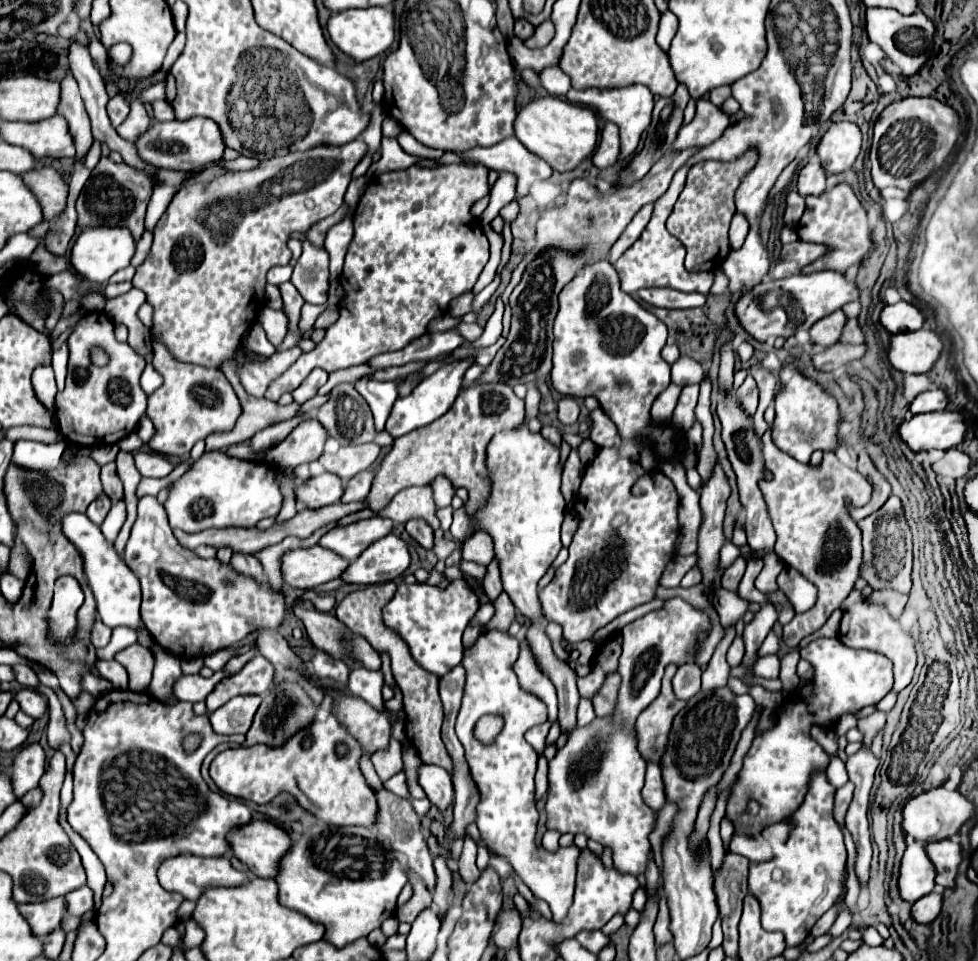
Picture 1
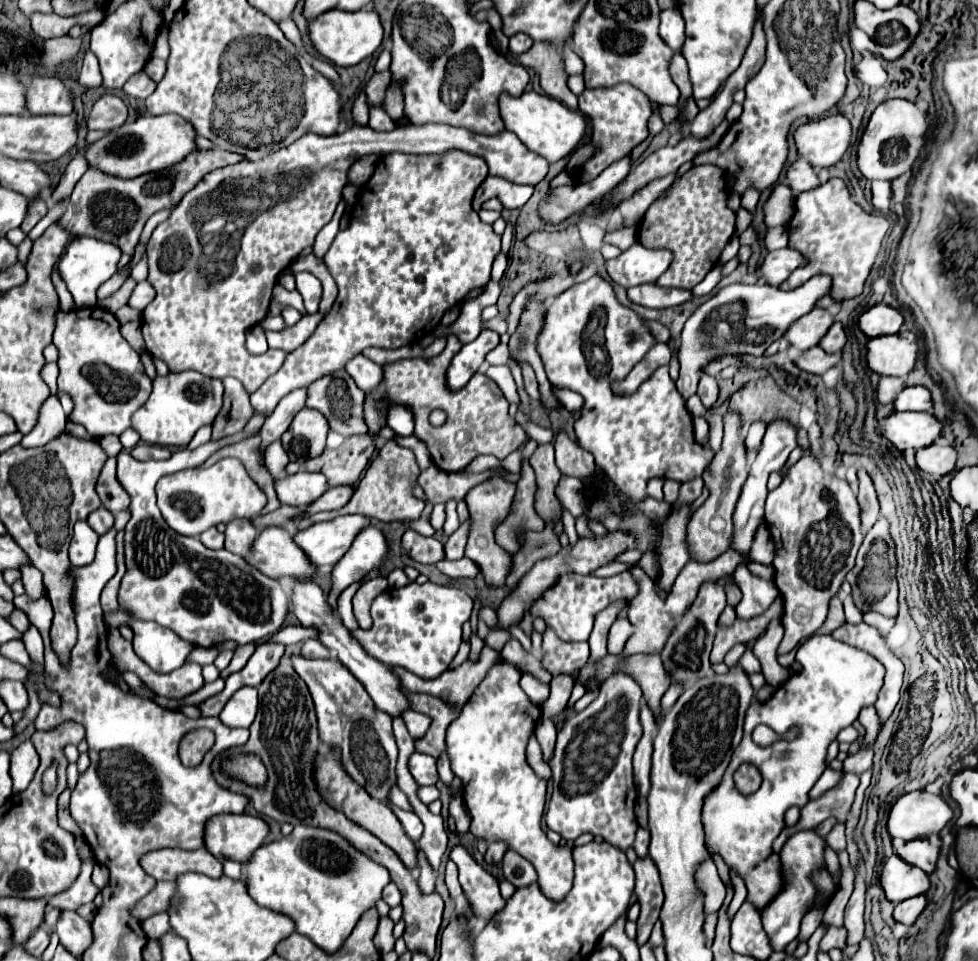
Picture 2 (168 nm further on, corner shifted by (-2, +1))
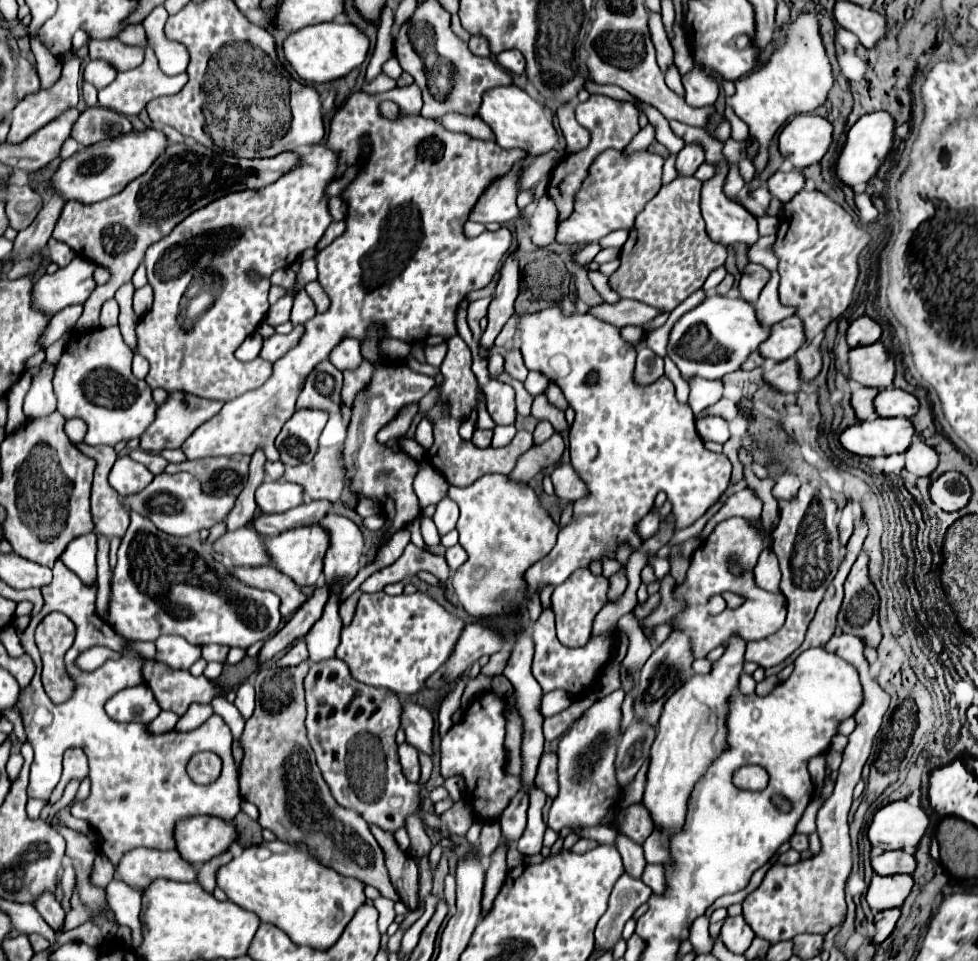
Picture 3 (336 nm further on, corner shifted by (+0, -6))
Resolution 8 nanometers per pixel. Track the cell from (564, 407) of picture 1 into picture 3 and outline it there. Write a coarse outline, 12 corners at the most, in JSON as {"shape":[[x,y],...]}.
{"shape":[[558,465],[552,473],[558,499],[576,501],[586,495],[572,465]]}

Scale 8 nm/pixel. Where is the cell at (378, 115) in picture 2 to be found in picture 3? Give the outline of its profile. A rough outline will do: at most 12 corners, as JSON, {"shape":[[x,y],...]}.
{"shape":[[380,73],[374,81],[364,83],[366,93],[384,93],[396,87],[396,81]]}

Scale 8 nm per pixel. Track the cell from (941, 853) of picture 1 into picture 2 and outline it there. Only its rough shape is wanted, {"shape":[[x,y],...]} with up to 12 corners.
{"shape":[[928,840],[906,842],[898,854],[932,874],[940,848]]}

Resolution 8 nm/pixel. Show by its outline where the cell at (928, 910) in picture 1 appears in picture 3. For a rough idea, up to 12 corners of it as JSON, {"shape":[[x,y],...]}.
{"shape":[[900,909],[874,915],[872,945],[880,945],[892,933]]}

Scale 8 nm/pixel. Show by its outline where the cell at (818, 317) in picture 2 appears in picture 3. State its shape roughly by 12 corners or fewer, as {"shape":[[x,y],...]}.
{"shape":[[798,317],[770,327],[758,351],[764,359],[784,361],[804,345]]}

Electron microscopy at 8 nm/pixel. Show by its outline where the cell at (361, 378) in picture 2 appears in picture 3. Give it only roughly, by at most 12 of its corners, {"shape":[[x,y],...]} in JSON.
{"shape":[[342,339],[328,361],[344,369],[362,363],[360,341]]}

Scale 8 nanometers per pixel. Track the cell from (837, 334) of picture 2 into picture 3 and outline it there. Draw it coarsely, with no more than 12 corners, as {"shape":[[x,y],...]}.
{"shape":[[816,345],[798,349],[800,379],[812,381],[822,369]]}

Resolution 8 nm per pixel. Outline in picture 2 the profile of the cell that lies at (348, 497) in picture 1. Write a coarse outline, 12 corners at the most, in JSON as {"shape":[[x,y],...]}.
{"shape":[[336,486],[304,510],[304,518],[338,510],[352,498],[354,486]]}

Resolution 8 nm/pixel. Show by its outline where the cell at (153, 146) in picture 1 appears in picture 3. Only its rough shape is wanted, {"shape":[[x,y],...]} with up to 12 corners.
{"shape":[[146,129],[80,147],[54,171],[64,201],[120,193],[166,149]]}

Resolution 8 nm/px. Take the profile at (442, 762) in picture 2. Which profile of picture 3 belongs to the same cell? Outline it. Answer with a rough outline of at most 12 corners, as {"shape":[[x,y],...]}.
{"shape":[[465,682],[449,689],[438,712],[439,733],[452,727],[452,715],[460,707]]}

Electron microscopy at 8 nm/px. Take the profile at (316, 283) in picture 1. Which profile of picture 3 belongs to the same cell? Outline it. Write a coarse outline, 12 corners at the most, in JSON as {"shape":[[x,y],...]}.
{"shape":[[306,291],[294,299],[292,325],[304,325],[316,315],[314,301]]}

